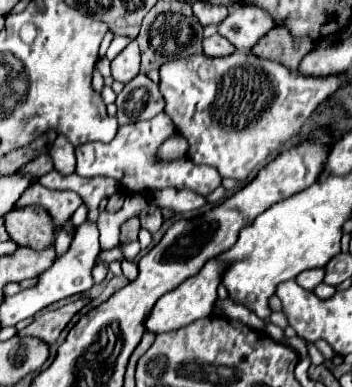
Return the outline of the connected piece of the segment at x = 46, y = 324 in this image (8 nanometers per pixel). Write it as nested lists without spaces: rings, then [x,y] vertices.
[[[82,297],[82,299],[72,301],[72,303],[68,303],[68,305],[60,307],[60,309],[46,311],[46,313],[38,315],[38,317],[32,321],[32,325],[28,325],[26,329],[22,329],[18,335],[20,335],[20,337],[26,337],[26,335],[28,335],[28,337],[38,337],[38,339],[46,341],[48,345],[52,345],[52,343],[58,339],[58,335],[62,333],[62,329],[68,325],[68,321],[70,321],[86,303],[88,303],[88,299]]]

